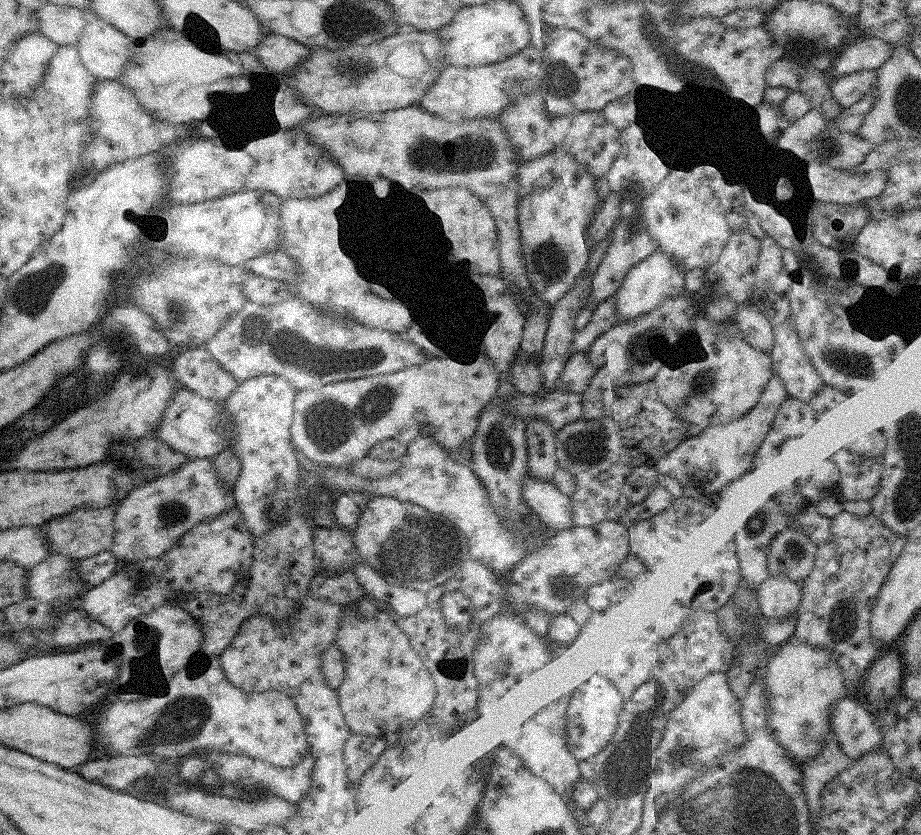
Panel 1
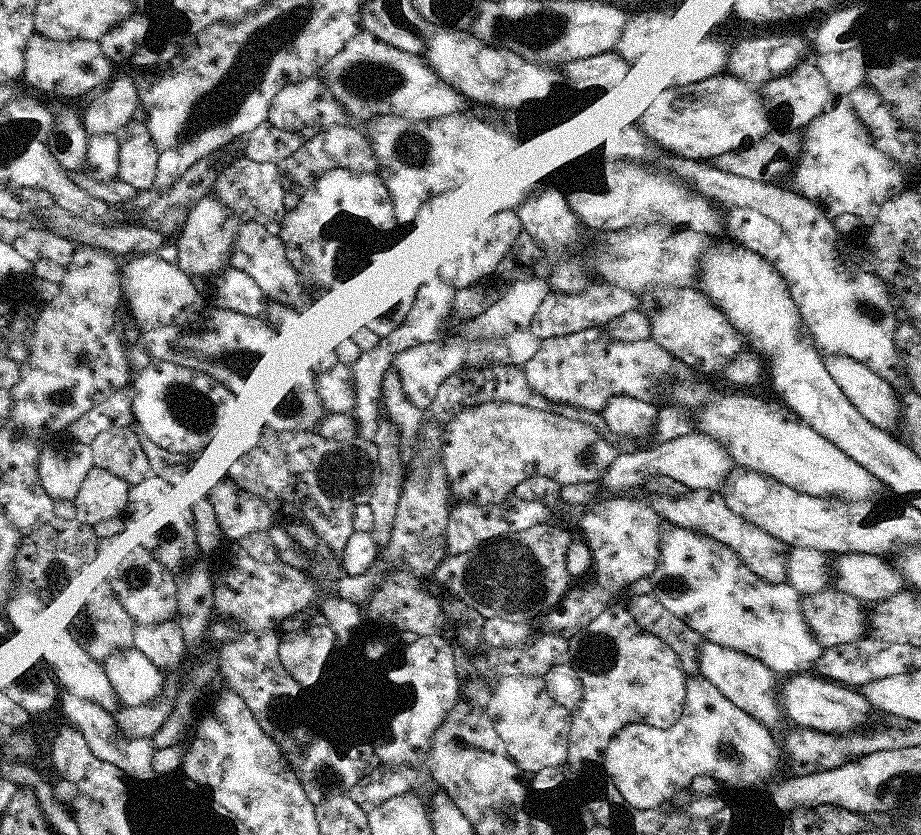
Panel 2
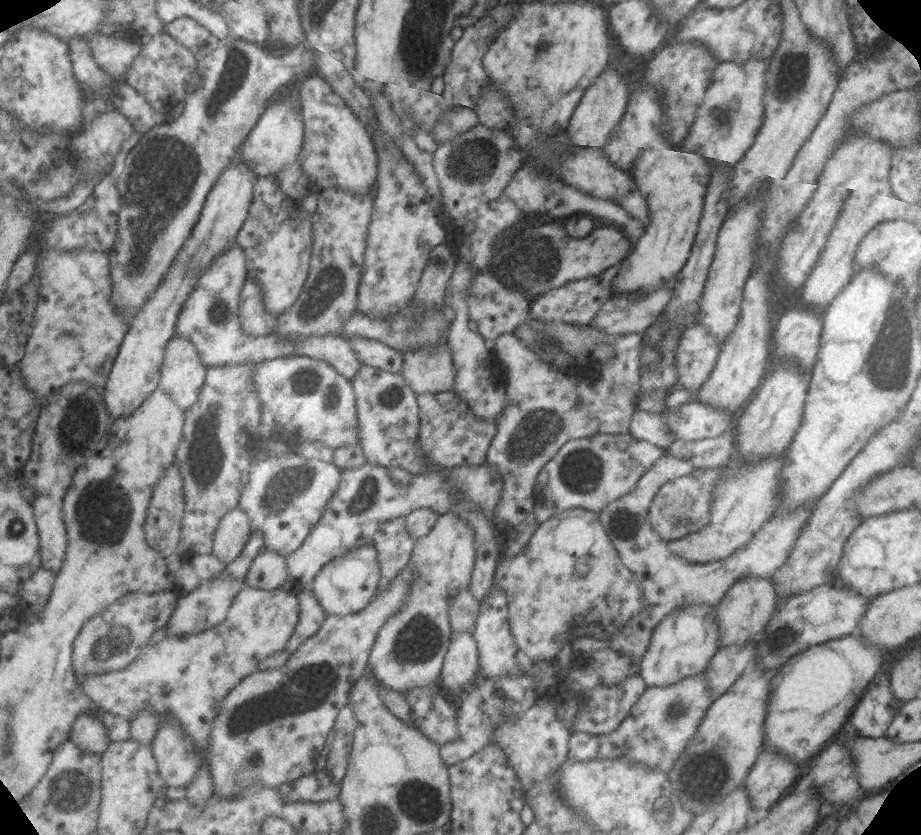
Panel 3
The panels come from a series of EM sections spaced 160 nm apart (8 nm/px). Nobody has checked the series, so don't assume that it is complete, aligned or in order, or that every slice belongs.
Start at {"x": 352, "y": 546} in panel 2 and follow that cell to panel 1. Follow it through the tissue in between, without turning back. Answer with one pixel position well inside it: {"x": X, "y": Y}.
{"x": 553, "y": 509}

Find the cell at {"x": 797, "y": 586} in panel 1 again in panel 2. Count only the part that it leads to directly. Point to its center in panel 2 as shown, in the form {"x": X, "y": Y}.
{"x": 162, "y": 644}

